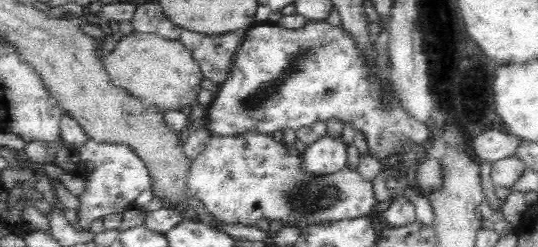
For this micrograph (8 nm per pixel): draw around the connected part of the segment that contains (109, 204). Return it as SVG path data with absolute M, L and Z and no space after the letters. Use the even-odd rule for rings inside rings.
M89 140L84 147L73 151L74 159L88 182L86 193L79 197L81 205L76 216L78 225L83 230L88 230L95 220L101 219L106 213L126 211L133 205L138 195L152 185L144 160L138 157L136 150L131 146L119 142ZM94 166L96 169L93 169Z

